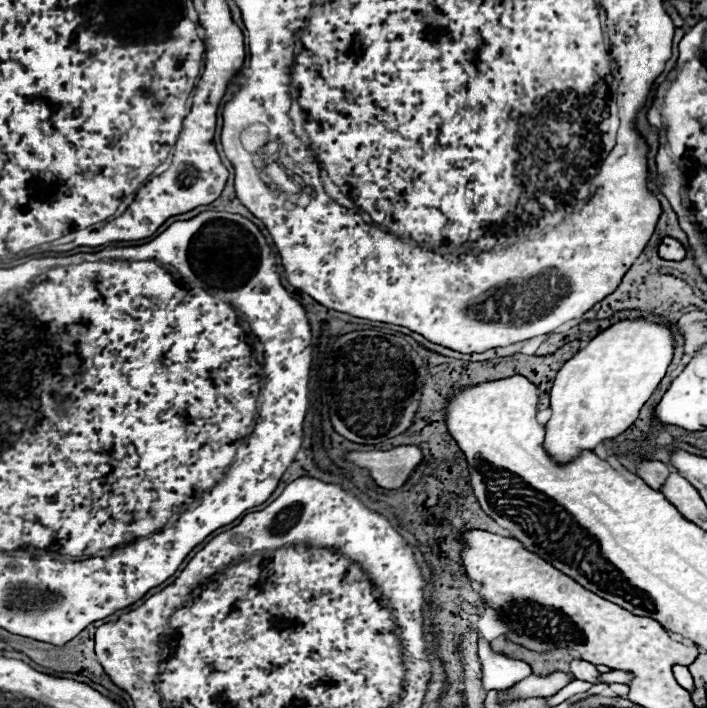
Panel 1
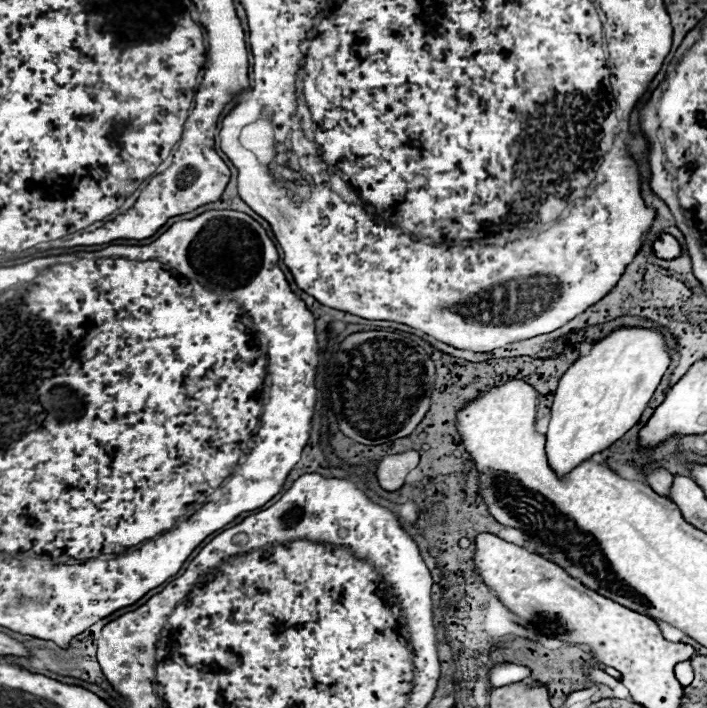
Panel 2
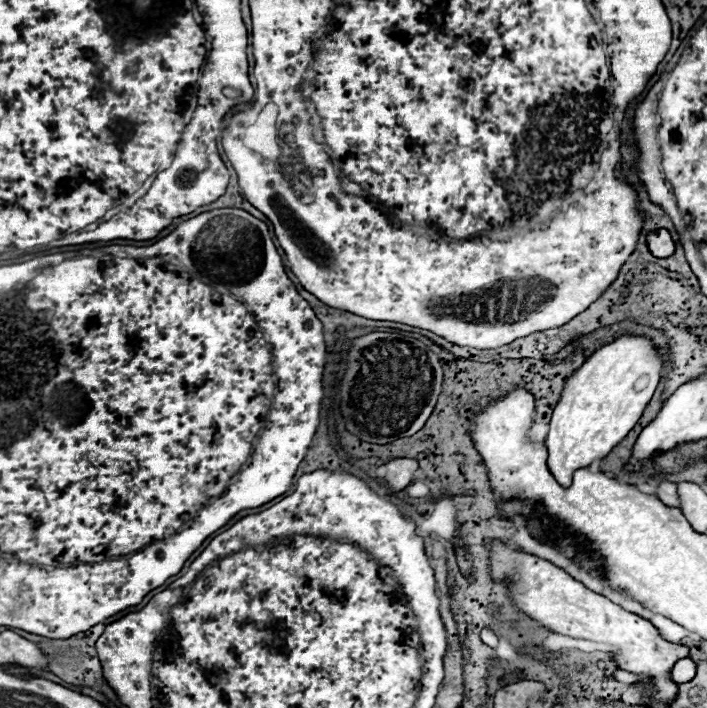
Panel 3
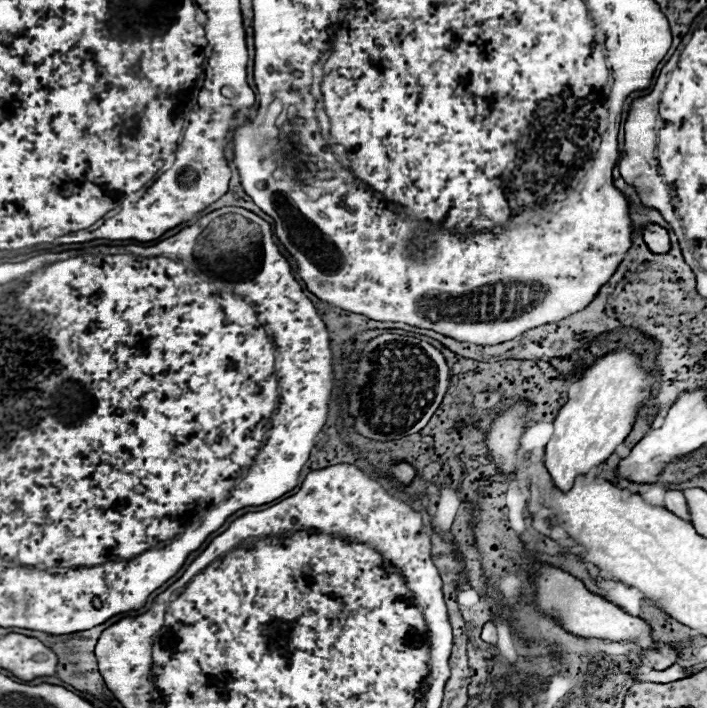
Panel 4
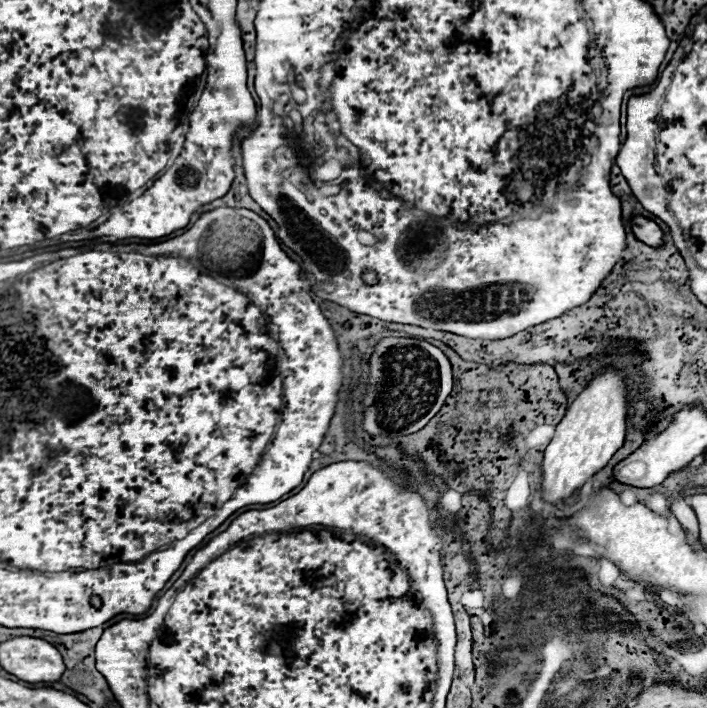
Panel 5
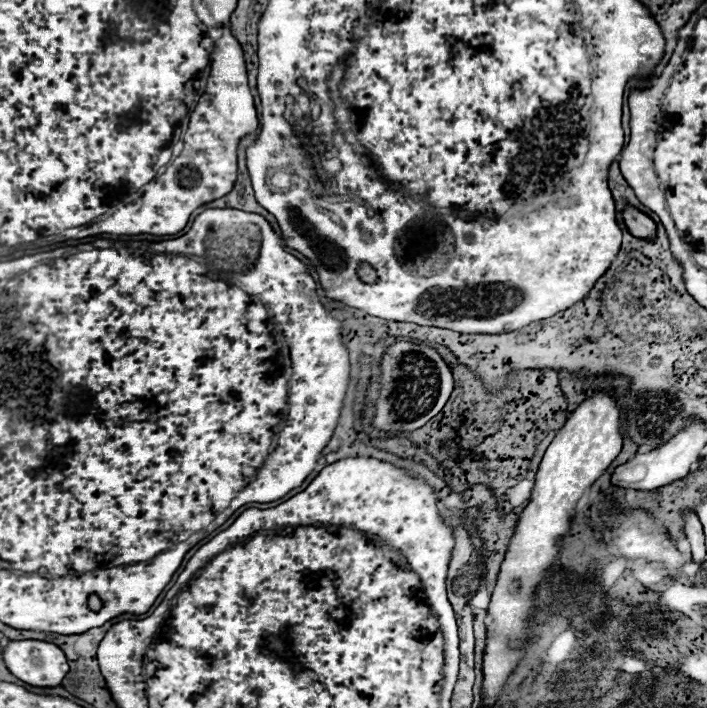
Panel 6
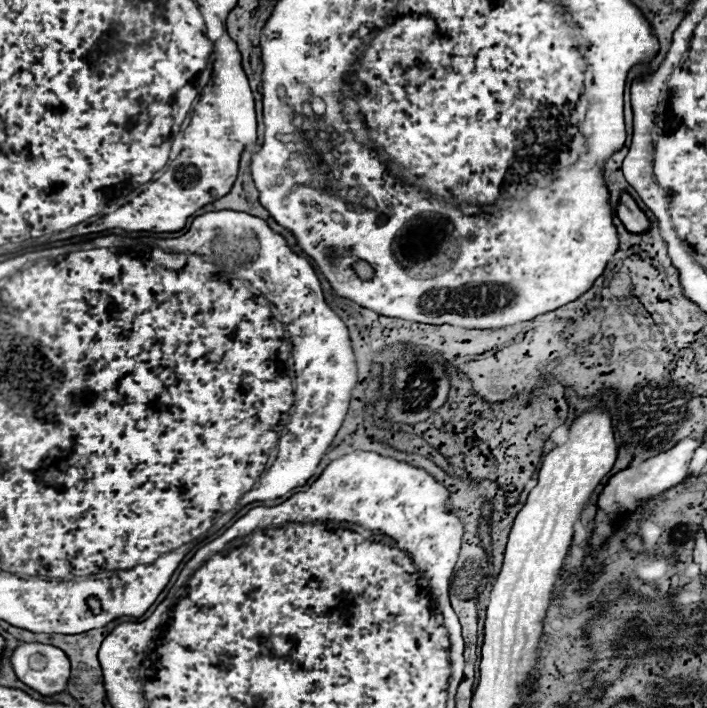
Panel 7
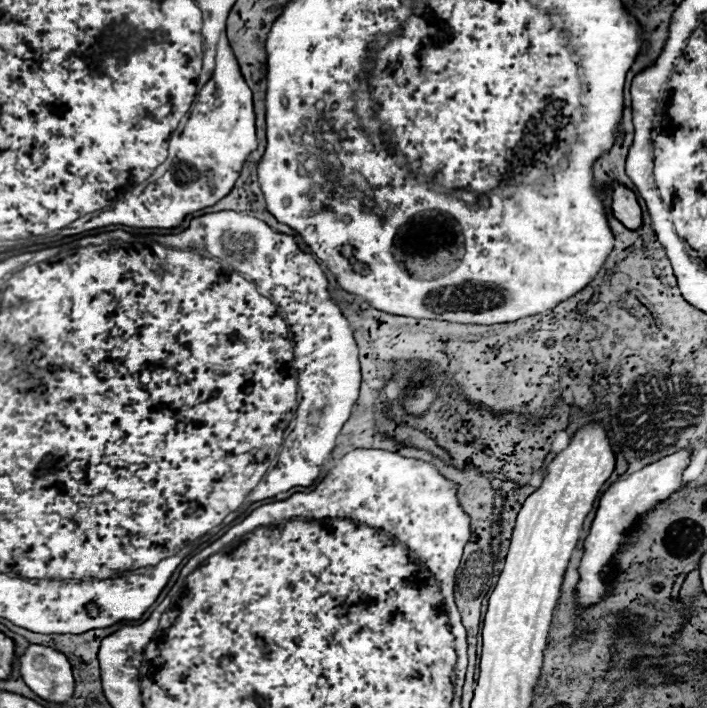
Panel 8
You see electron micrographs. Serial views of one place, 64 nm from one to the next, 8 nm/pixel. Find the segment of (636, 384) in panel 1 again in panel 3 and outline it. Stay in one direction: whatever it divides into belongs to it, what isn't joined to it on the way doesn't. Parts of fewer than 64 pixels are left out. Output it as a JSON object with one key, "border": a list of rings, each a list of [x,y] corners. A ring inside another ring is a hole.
{"border":[[[622,336],[622,338],[614,340],[612,344],[596,350],[584,362],[584,366],[580,370],[576,370],[572,378],[568,378],[562,398],[560,398],[558,406],[554,408],[554,414],[550,420],[550,434],[546,438],[548,468],[560,486],[564,486],[564,488],[570,486],[572,474],[576,470],[588,468],[594,460],[608,456],[610,450],[636,426],[636,422],[640,420],[646,404],[650,402],[650,398],[660,382],[662,366],[664,366],[664,362],[656,354],[650,340],[638,338],[638,336]]]}

